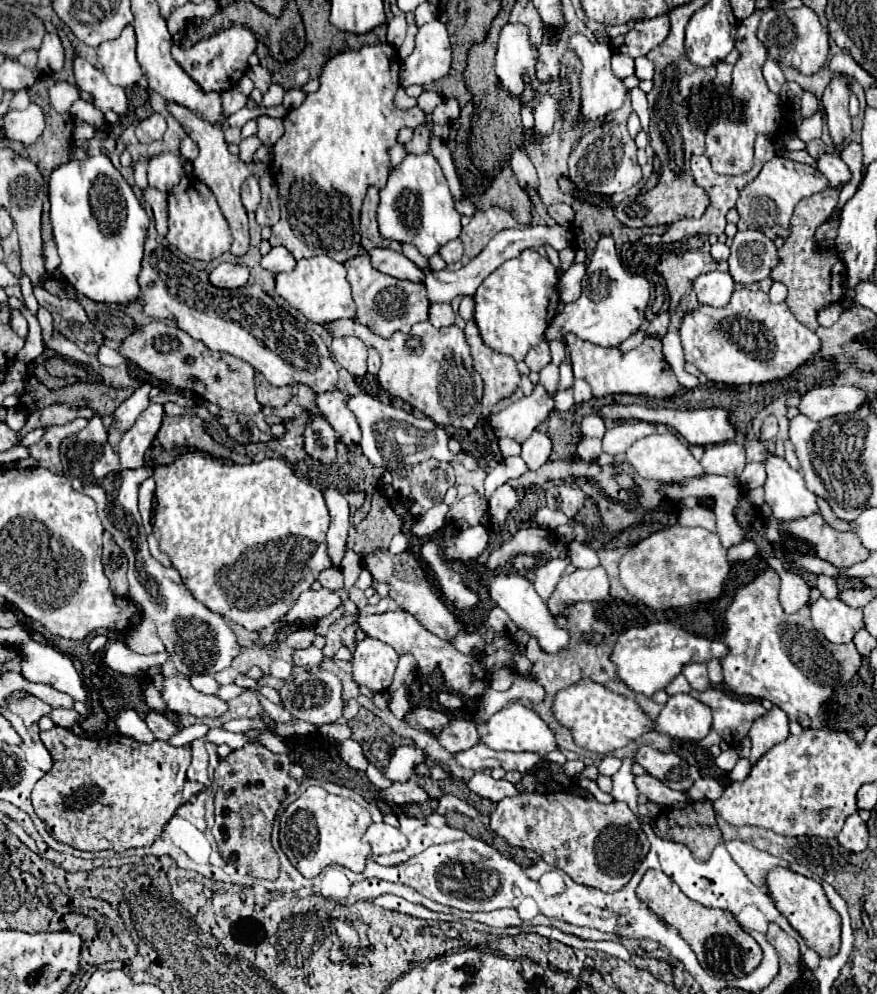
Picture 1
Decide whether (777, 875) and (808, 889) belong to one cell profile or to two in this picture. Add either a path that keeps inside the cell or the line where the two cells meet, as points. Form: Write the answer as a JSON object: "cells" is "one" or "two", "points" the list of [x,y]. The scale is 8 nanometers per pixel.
{"cells":"one","points":[[791,896]]}

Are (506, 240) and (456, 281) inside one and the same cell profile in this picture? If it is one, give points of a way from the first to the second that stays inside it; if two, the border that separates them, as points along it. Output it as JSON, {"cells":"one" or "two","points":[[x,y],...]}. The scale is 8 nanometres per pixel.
{"cells":"one","points":[[486,265]]}

